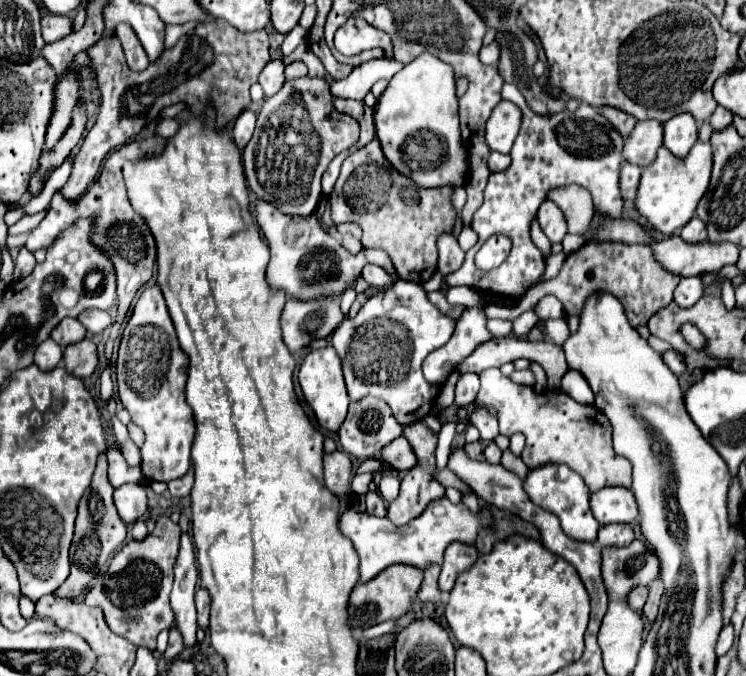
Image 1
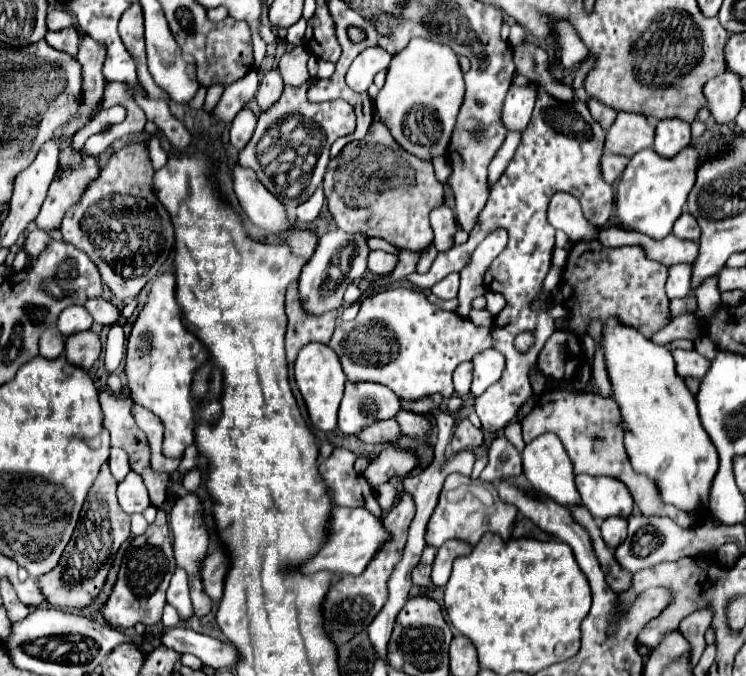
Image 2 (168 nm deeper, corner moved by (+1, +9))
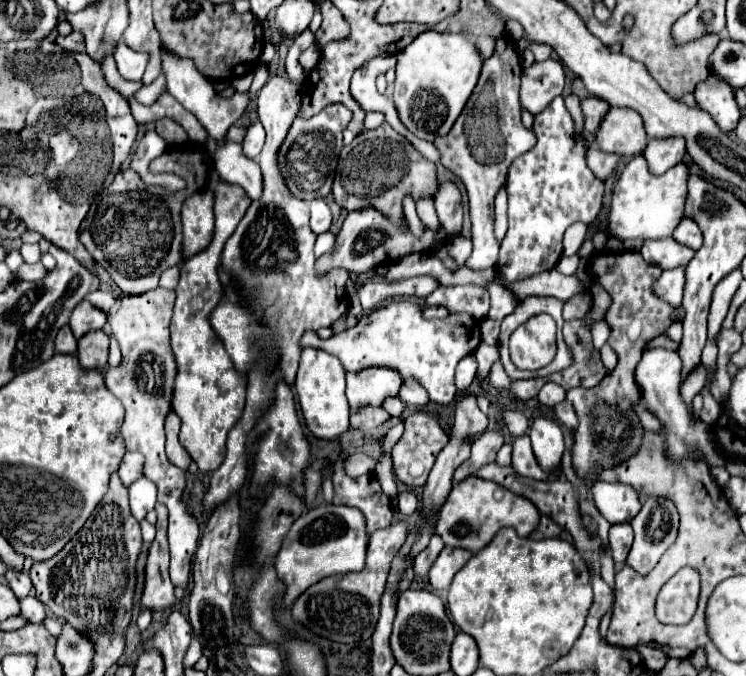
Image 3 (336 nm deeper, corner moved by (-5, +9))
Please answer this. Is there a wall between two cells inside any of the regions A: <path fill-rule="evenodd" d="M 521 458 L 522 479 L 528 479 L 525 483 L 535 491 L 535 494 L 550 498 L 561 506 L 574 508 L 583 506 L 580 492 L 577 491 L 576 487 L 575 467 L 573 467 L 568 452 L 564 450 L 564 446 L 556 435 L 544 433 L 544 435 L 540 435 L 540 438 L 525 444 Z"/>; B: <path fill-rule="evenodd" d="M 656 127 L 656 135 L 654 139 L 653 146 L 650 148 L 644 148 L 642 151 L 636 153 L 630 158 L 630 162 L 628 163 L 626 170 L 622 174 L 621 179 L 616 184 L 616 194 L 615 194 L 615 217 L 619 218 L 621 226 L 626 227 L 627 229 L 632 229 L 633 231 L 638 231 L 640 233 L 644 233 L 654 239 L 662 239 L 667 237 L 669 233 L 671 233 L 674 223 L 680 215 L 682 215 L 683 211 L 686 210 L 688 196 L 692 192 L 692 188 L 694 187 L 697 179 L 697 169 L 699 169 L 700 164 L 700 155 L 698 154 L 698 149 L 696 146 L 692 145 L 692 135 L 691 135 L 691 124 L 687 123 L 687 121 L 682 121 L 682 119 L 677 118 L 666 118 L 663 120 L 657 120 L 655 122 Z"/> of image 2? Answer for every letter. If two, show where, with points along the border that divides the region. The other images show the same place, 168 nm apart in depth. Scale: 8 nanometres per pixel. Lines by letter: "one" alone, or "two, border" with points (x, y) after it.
A: one
B: two, border (690, 144), (687, 144), (674, 156), (670, 157), (663, 156), (653, 146)

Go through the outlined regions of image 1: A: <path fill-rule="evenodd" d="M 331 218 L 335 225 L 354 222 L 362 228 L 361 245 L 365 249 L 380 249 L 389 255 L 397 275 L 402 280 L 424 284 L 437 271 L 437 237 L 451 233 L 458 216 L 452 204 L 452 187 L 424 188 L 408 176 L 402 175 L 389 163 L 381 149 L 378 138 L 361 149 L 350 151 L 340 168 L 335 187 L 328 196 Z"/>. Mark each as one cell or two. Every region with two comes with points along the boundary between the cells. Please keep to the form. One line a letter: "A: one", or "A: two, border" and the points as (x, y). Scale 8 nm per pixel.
A: one

